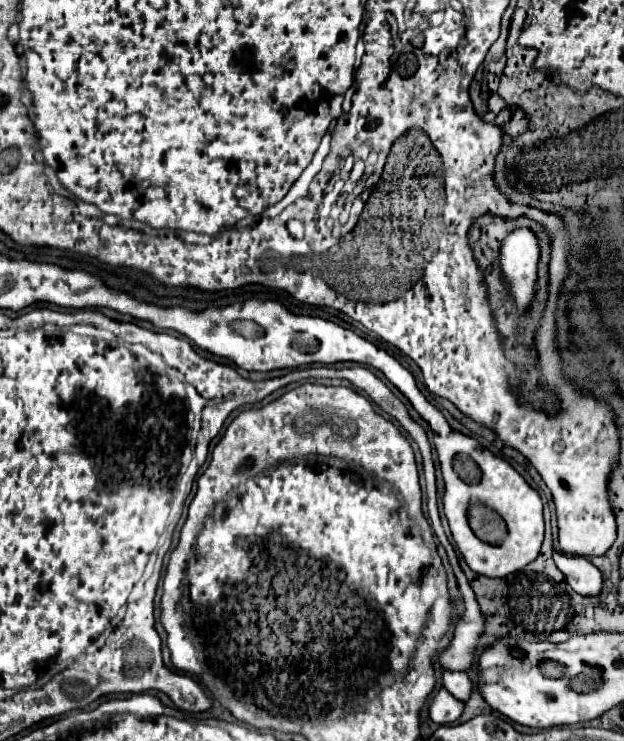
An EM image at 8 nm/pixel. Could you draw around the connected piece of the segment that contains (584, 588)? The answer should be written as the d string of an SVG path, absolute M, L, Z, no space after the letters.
M554 551L554 561L556 561L556 567L564 573L568 585L576 593L584 597L598 597L602 593L602 587L604 587L602 573L588 559Z

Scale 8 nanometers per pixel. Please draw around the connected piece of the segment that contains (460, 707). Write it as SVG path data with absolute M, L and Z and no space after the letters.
M444 687L438 691L438 695L430 703L430 719L438 725L454 723L462 715L462 711L464 711L464 703L454 695L448 695Z

